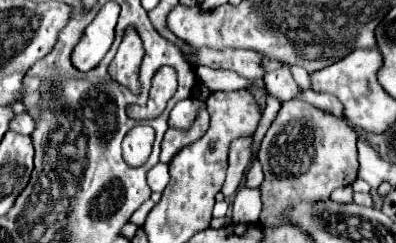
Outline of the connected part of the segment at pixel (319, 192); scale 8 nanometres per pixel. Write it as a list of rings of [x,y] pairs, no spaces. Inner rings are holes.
[[[300,99],[284,101],[258,153],[264,167],[264,181],[260,185],[264,203],[262,223],[284,225],[286,221],[280,219],[280,211],[290,203],[300,203],[304,199],[314,203],[330,197],[336,187],[352,185],[358,173],[356,141],[356,131],[332,113],[316,109]]]

